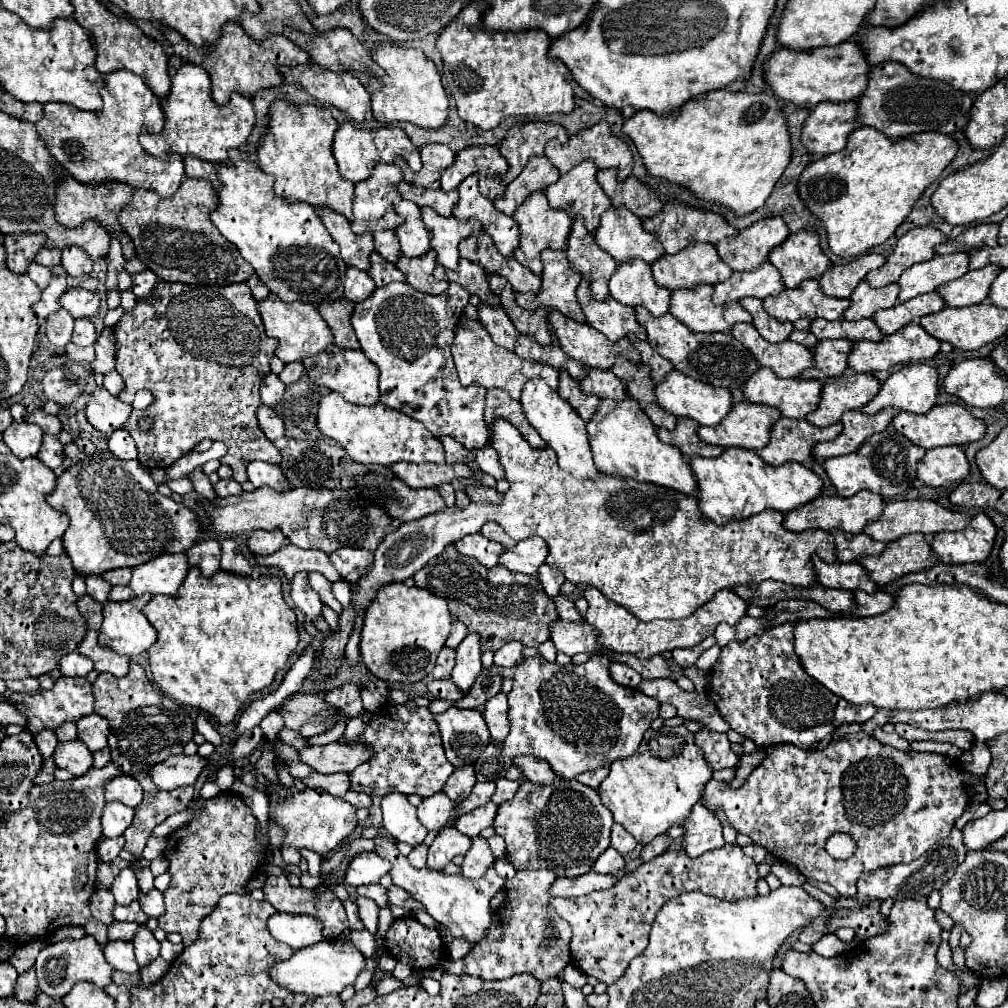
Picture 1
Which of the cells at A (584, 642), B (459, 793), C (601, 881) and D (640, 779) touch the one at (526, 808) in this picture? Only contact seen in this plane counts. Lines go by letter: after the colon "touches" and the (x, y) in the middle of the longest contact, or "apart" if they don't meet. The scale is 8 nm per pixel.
A: apart
B: apart
C: touches (574, 877)
D: touches (605, 805)

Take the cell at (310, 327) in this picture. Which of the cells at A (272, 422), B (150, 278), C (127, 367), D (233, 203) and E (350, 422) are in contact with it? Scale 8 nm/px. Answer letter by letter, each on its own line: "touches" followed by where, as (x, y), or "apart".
A: apart
B: apart
C: touches (265, 330)
D: touches (293, 301)
E: apart

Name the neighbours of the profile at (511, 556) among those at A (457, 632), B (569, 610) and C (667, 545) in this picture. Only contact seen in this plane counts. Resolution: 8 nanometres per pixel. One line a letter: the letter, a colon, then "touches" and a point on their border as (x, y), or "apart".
A: apart
B: apart
C: touches (541, 539)

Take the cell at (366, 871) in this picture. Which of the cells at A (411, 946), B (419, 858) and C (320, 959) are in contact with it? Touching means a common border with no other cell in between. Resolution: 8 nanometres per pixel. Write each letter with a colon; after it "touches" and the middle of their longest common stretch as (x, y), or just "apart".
A: apart
B: apart
C: apart

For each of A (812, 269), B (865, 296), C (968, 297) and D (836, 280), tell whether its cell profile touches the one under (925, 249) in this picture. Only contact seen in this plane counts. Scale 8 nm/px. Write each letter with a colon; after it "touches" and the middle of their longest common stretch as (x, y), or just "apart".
A: apart
B: touches (879, 287)
C: apart
D: touches (875, 268)

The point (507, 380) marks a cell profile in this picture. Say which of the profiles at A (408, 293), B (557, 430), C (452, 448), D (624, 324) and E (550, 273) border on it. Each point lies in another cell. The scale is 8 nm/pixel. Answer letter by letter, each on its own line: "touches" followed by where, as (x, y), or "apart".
A: touches (454, 363)
B: touches (538, 378)
C: apart
D: apart
E: apart

